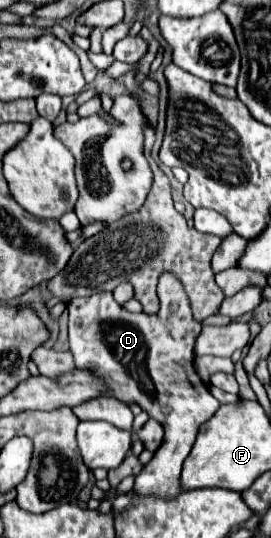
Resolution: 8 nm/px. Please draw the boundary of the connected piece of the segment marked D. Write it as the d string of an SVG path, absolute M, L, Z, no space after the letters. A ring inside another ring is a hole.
M164 272L158 282L157 290L161 291L161 302L157 315L145 313L127 313L119 303L115 303L111 293L97 293L85 299L73 299L69 303L69 343L77 369L91 371L97 379L107 385L107 395L127 403L139 405L151 419L161 423L165 435L161 447L153 453L153 459L143 465L141 473L135 479L135 491L141 495L159 495L159 497L175 497L181 493L179 475L185 457L189 455L199 427L211 419L211 415L219 409L219 401L209 393L205 381L193 367L193 347L195 339L201 331L201 323L193 319L187 293L177 277Z

